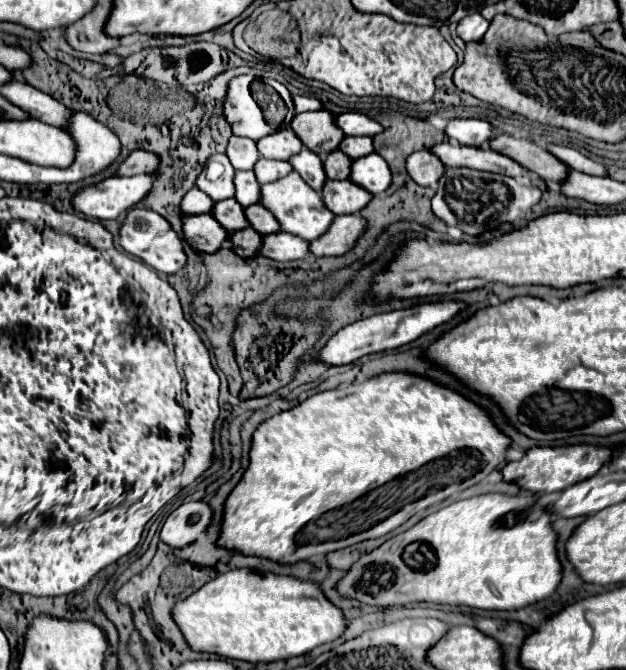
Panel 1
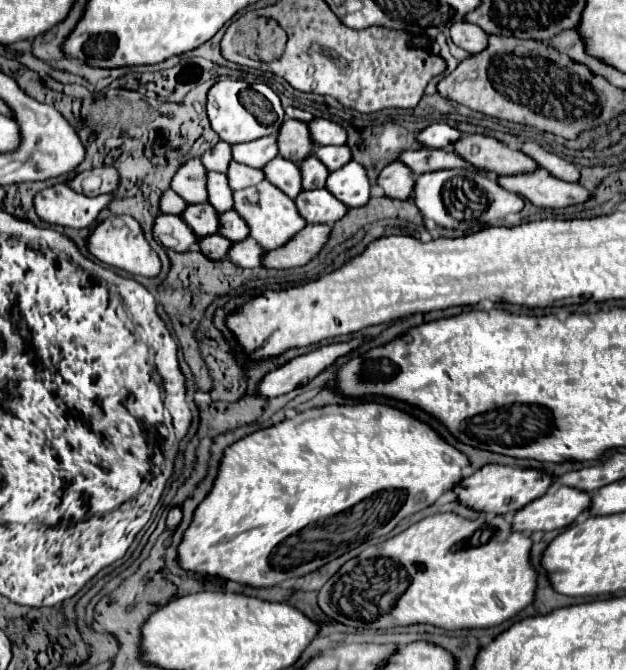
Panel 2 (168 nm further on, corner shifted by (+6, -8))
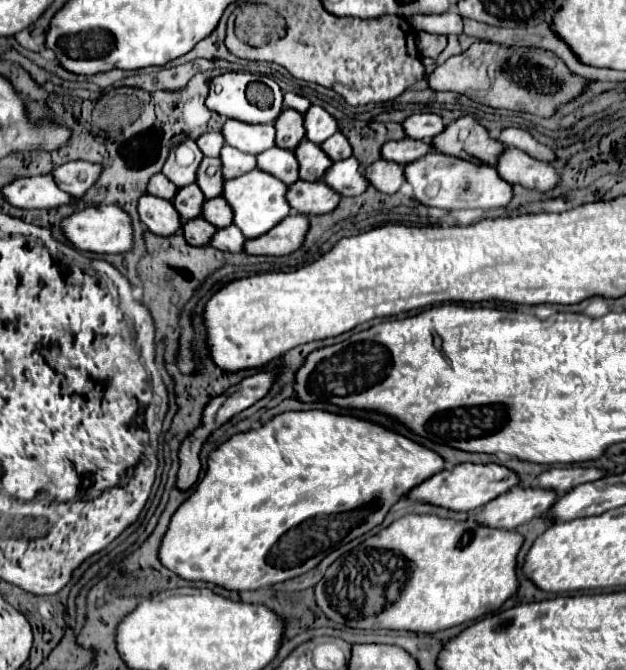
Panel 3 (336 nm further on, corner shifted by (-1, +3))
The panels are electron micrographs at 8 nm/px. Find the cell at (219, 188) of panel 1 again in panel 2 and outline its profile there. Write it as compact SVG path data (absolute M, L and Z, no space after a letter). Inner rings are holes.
M188 160L174 176L172 180L172 190L180 194L188 204L202 204L208 200L208 190L206 190L206 170L202 162Z

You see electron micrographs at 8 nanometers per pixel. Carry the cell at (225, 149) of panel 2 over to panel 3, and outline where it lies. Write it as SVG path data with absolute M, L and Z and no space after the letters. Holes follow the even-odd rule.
M203 133L199 139L197 139L197 147L201 149L201 153L205 157L217 157L217 153L221 151L221 145L223 145L223 137L221 133Z

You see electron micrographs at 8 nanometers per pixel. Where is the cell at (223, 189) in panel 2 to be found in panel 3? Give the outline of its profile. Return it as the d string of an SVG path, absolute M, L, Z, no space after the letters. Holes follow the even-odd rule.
M203 157L197 169L197 185L203 191L205 197L217 197L221 195L221 185L223 185L223 177L221 177L221 161L219 159L211 159L211 157Z

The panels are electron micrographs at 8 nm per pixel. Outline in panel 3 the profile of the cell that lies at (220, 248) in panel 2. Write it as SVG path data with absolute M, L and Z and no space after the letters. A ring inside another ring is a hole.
M197 217L197 219L189 219L189 221L183 221L183 237L189 245L207 245L209 243L209 237L215 233L215 227L209 225L203 217Z

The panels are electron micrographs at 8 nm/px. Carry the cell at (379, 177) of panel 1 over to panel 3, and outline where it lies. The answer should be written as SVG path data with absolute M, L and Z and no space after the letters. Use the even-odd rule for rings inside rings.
M355 157L333 163L325 171L323 181L343 197L353 197L369 187L369 183L365 183L365 177L361 177L361 167Z

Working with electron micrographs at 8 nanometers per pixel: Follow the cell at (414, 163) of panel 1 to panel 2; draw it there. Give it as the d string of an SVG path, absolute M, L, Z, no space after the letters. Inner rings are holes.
M400 160L388 164L378 176L378 184L384 188L384 192L398 200L406 200L412 196L416 186L414 182L416 182L416 176Z

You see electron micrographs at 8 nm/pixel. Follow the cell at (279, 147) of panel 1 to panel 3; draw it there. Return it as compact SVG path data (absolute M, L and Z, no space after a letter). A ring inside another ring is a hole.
M227 119L223 123L223 139L227 145L243 151L257 155L269 147L275 145L275 127L273 123L265 125L249 125L237 119Z

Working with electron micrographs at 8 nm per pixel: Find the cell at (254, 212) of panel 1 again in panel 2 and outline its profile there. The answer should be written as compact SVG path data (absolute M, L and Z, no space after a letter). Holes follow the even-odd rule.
M236 210L220 214L220 220L222 220L220 234L226 236L230 242L240 242L250 236L250 228L246 226L246 220L242 216L238 216Z

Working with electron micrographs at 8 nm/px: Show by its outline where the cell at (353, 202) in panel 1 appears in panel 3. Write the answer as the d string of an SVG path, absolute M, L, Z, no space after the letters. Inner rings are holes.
M295 181L287 187L285 199L291 209L303 215L323 215L337 207L337 201L341 199L333 189L329 189L325 183L315 181Z

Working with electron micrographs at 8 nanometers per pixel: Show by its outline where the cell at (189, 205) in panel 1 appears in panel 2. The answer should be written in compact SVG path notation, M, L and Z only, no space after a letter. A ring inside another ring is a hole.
M166 190L166 196L162 196L162 212L164 214L176 214L180 216L186 210L188 202L182 200L174 190Z

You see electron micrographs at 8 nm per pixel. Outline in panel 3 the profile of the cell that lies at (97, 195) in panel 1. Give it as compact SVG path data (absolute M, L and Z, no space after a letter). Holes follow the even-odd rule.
M51 175L21 177L1 189L3 199L19 209L51 209L73 203L75 197L69 197L57 189Z

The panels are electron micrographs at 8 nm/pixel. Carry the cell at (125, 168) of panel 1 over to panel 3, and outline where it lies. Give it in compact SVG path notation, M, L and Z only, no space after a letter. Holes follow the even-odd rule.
M71 161L51 171L59 189L69 193L71 197L81 197L87 189L97 181L101 167L87 161Z

